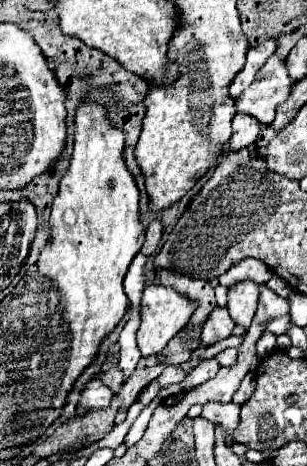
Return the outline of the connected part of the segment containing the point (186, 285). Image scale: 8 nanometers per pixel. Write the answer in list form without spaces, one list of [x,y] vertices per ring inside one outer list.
[[[161,269],[161,271],[159,271],[159,283],[161,283],[161,285],[167,285],[167,287],[173,287],[173,289],[177,289],[179,293],[183,293],[183,295],[187,295],[187,297],[191,297],[191,299],[195,299],[195,301],[199,303],[199,307],[197,307],[197,311],[193,313],[193,317],[191,317],[191,321],[189,321],[187,327],[201,325],[201,323],[209,317],[211,309],[217,307],[213,287],[211,287],[209,281],[205,281],[205,279],[191,279],[191,277],[187,277],[187,275],[179,275],[179,273],[175,273],[175,271],[165,271],[165,269]]]

